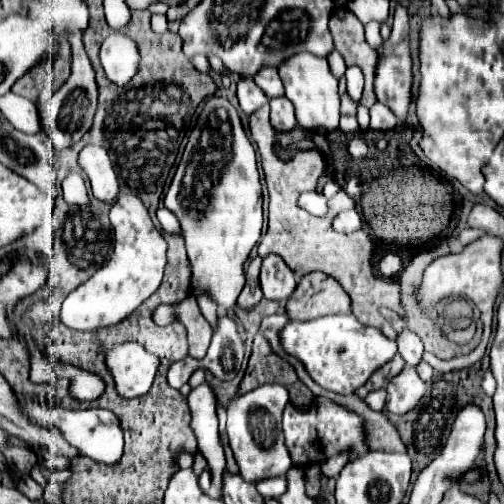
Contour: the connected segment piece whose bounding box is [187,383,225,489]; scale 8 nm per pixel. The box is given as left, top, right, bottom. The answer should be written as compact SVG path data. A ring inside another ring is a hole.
M201 383L199 387L191 389L187 401L189 401L191 415L193 415L191 427L197 435L199 451L207 459L207 467L209 467L213 485L217 489L221 489L223 473L225 473L225 455L223 455L223 447L219 443L213 389L209 387L209 383Z

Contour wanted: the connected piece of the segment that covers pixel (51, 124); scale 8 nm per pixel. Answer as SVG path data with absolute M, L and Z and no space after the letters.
M71 33L67 37L69 45L71 45L71 75L69 79L53 93L47 95L45 91L39 93L37 103L37 111L41 117L41 125L43 131L51 137L55 149L65 149L69 145L73 145L75 141L83 139L83 135L89 131L95 109L97 109L97 83L95 83L95 71L87 59L87 53L83 49L83 41L81 41L81 33Z

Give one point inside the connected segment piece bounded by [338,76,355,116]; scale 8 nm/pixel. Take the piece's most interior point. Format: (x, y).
(347, 107)

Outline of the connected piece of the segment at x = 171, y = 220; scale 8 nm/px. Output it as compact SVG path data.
M159 207L157 212L157 219L161 223L161 229L169 235L181 235L181 225L179 219L165 207Z

